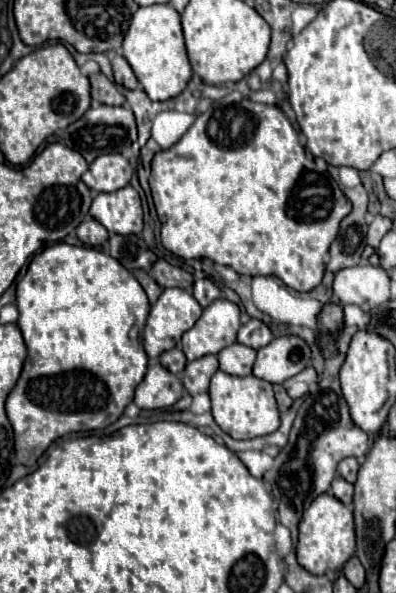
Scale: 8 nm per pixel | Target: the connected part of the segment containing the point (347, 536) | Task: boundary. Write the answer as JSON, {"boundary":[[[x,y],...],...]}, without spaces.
{"boundary":[[[329,493],[319,495],[303,513],[303,519],[299,523],[297,563],[313,575],[323,575],[327,569],[341,571],[341,567],[353,555],[353,551],[355,551],[355,525],[351,509]]]}

